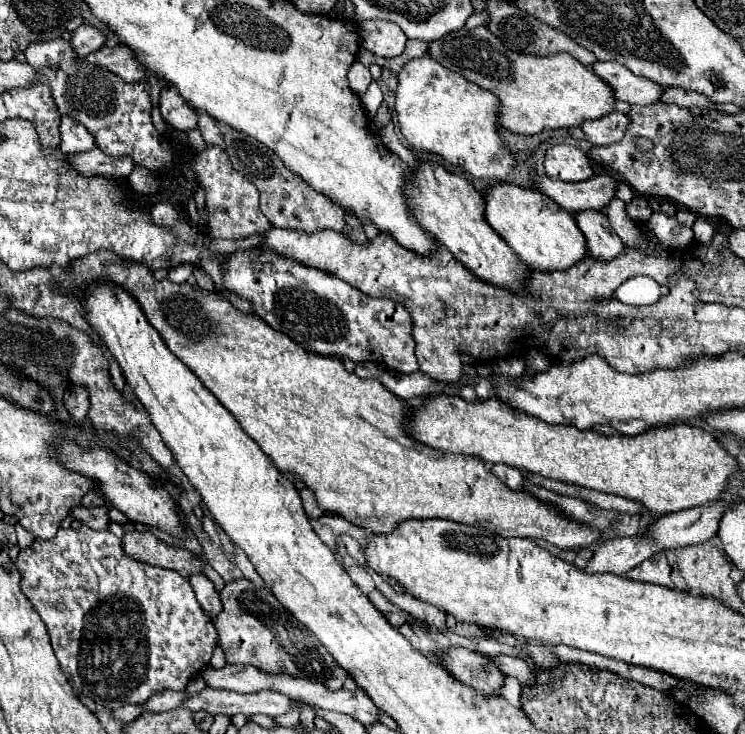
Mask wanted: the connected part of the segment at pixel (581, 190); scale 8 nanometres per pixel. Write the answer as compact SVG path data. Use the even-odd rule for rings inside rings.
M608 174L592 176L584 182L558 182L548 176L538 178L540 192L548 194L558 206L568 212L582 212L582 210L604 210L610 200L616 196L616 178Z

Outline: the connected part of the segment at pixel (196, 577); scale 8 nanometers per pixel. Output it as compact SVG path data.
M192 574L192 576L188 578L188 582L192 584L192 590L194 590L196 600L200 602L202 610L204 610L210 618L216 616L216 614L222 610L222 604L220 604L218 592L214 590L214 584L212 584L206 576L202 576L202 574Z

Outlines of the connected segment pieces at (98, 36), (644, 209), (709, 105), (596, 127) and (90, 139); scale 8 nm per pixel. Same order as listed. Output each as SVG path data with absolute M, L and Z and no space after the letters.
M84 24L78 26L78 30L74 30L72 32L72 38L70 38L70 48L80 58L84 58L90 52L98 50L102 44L104 44L104 34L98 28L84 26Z
M634 196L634 200L630 204L626 204L626 212L632 220L646 222L646 218L650 218L650 214L654 210L652 210L652 206L648 204L648 200L644 196Z
M668 88L666 96L662 96L662 102L668 102L668 104L676 102L678 106L684 106L684 108L698 106L702 110L716 110L716 102L712 102L710 98L690 90L682 90L682 88Z
M612 112L600 120L592 120L592 122L584 122L582 130L586 134L586 138L596 144L596 146L606 146L606 144L614 144L620 142L626 128L630 124L630 118L622 112Z
M62 116L62 124L60 124L60 150L64 154L80 154L80 152L88 152L94 146L94 136L88 134L88 130L80 124L74 122L74 118L70 116Z

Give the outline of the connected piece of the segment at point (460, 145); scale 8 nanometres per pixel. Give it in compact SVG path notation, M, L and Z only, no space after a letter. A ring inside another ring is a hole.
M430 56L410 60L398 74L396 112L400 130L412 148L440 154L444 160L460 166L472 178L492 178L498 182L506 182L508 174L516 168L516 156L498 134L498 98L494 98L490 90L482 90L478 84L462 78L462 74L446 70L438 60Z

